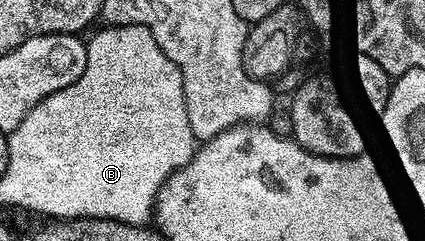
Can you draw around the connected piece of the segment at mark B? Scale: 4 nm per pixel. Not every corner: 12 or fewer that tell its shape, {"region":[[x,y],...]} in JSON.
{"region":[[105,25],[46,96],[20,208],[145,225],[192,159],[182,72]]}

